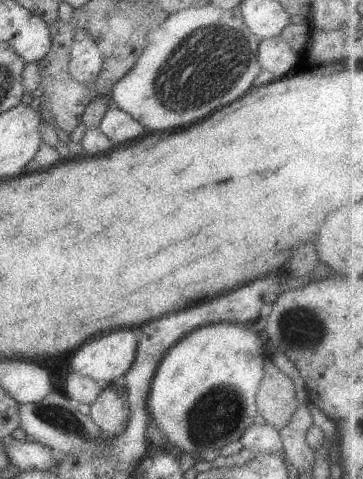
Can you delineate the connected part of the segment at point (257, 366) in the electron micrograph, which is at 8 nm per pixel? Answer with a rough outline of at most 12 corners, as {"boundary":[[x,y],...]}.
{"boundary":[[208,324],[147,399],[165,448],[199,457],[255,424],[264,340]]}

